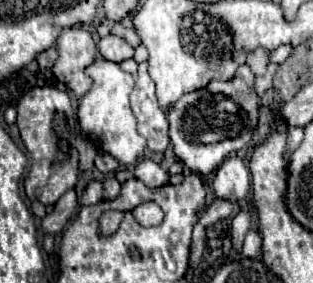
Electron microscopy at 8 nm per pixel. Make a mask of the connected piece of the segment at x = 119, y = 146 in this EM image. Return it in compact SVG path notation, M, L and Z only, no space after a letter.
M98 56L86 68L86 74L94 78L94 82L92 82L92 88L80 98L80 106L78 106L78 122L80 122L82 132L92 140L92 144L98 150L112 154L120 164L136 164L132 174L140 182L144 182L150 188L162 186L162 180L164 176L168 176L168 172L162 170L162 166L156 164L154 160L142 160L146 140L136 130L136 118L128 102L128 94L134 88L134 76L124 72L116 62L104 60L102 56Z

